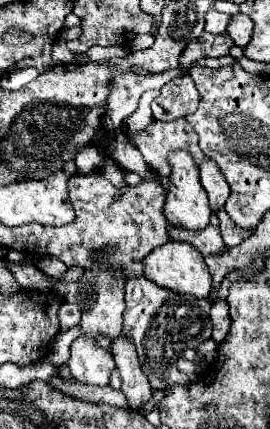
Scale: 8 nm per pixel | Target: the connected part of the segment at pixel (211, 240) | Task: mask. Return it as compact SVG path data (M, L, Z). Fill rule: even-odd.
M171 225L169 239L187 241L187 243L195 245L203 255L215 255L215 253L221 253L225 249L219 227L213 227L213 225L207 225L205 229L199 229L197 233L193 233L191 229L173 229L173 225Z

